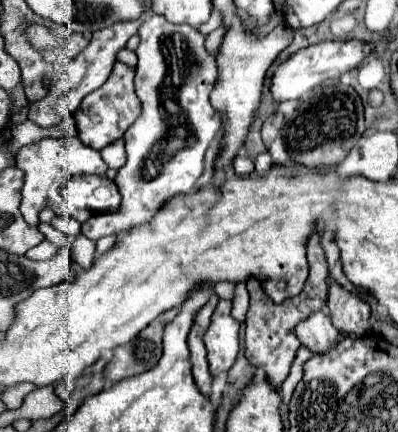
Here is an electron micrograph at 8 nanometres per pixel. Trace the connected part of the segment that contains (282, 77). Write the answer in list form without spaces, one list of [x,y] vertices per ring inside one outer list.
[[[325,40],[307,48],[301,48],[293,56],[289,56],[283,64],[277,66],[273,80],[271,80],[271,94],[275,100],[285,102],[293,98],[301,98],[303,94],[311,92],[315,86],[323,84],[325,80],[339,80],[345,72],[357,68],[367,56],[371,54],[371,44],[361,40]]]

